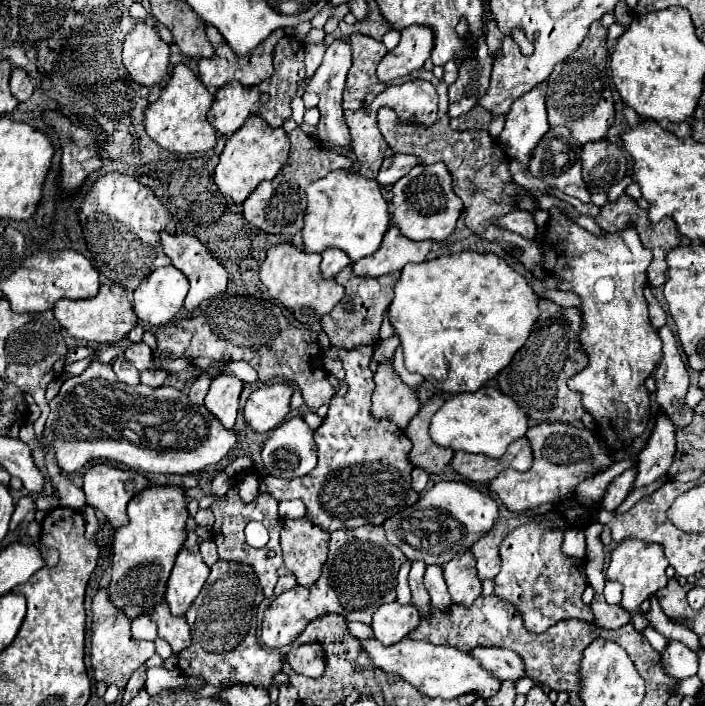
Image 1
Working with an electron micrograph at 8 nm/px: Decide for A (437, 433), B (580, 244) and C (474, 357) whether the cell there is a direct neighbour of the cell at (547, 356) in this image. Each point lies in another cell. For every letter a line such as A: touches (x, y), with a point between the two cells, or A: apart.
A: touches (513, 401)
B: touches (584, 367)
C: touches (525, 340)

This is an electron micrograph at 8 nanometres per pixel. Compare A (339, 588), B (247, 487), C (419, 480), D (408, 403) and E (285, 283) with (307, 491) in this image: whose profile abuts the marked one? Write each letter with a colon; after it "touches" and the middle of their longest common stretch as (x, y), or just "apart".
A: touches (361, 525)
B: touches (257, 479)
C: touches (410, 479)
D: touches (370, 409)
E: apart

